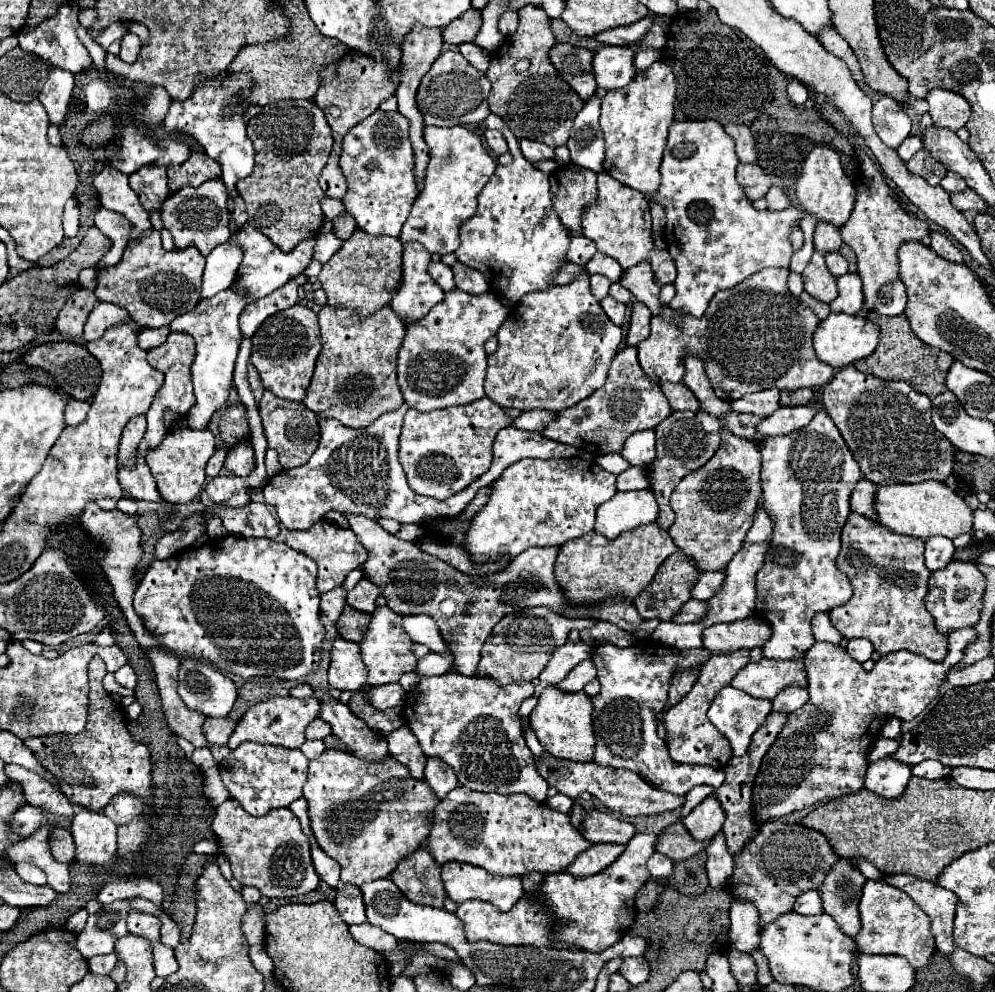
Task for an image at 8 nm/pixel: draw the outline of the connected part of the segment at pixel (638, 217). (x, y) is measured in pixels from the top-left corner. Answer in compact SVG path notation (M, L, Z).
M606 171L598 173L598 197L596 203L588 205L582 213L582 235L592 239L600 253L616 259L622 267L624 265L636 265L640 259L648 259L652 263L654 277L660 285L674 283L676 279L676 267L668 251L656 251L652 243L652 223L650 223L650 203L646 197L630 189L628 185L622 185Z

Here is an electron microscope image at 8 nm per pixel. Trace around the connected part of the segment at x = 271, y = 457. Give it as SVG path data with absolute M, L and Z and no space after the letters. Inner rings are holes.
M268 451L266 453L266 469L268 469L268 477L272 477L272 475L282 471L282 467L278 463L278 453L276 451Z

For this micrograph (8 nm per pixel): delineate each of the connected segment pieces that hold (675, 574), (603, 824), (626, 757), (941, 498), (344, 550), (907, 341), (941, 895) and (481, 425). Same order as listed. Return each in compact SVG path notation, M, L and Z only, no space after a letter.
M672 553L658 569L650 585L634 601L638 613L644 619L670 621L674 613L690 599L690 589L700 571L684 557L684 553Z
M588 811L580 823L580 833L590 843L620 843L626 845L636 833L634 825L602 811Z
M600 645L592 653L592 661L598 669L600 693L592 697L594 703L594 733L596 733L596 755L598 765L624 767L636 771L652 787L674 795L686 795L696 785L722 785L724 771L700 765L676 765L668 757L666 743L656 733L656 715L666 705L666 693L674 669L692 669L706 661L710 655L706 649L690 649L680 655L676 649L664 649L652 645L652 651L644 645L618 649L614 645Z
M922 481L916 485L878 485L876 491L876 513L878 523L898 535L918 537L926 541L928 537L942 535L954 539L962 533L972 531L972 509L966 501L940 481Z
M326 519L316 521L316 525L312 525L312 529L308 529L308 531L288 531L286 543L292 549L296 549L296 551L300 551L316 561L316 565L318 565L318 591L320 593L326 593L334 587L340 587L344 583L346 575L352 569L358 569L368 559L366 547L356 539L352 529L344 529L344 527L340 527L332 521L326 521Z
M874 311L868 313L870 321L876 321L884 333L880 345L876 347L876 353L872 353L872 357L866 357L864 361L856 361L854 367L862 373L868 375L876 375L880 379L904 379L906 383L910 383L916 391L928 395L930 399L934 399L936 395L944 393L946 387L946 375L950 365L954 363L954 357L946 351L940 351L936 347L930 347L926 343L922 343L912 329L908 327L908 319L906 315L896 315L896 317L884 317L878 315Z
M906 873L884 875L884 881L892 887L906 891L912 897L912 901L916 901L918 907L924 909L924 913L932 921L932 935L936 939L936 949L944 955L954 953L956 945L952 939L952 923L958 897L936 883L928 883Z
M488 397L462 407L448 407L430 413L408 409L398 449L408 485L418 495L428 495L438 501L456 495L490 469L494 437L498 429L510 425L512 417Z

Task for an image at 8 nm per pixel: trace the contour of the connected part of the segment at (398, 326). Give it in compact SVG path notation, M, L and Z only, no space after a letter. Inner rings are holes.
M324 305L318 313L322 351L302 403L322 419L338 419L346 427L364 429L380 415L398 409L404 399L396 381L396 355L406 327L390 305L362 317L346 307Z

